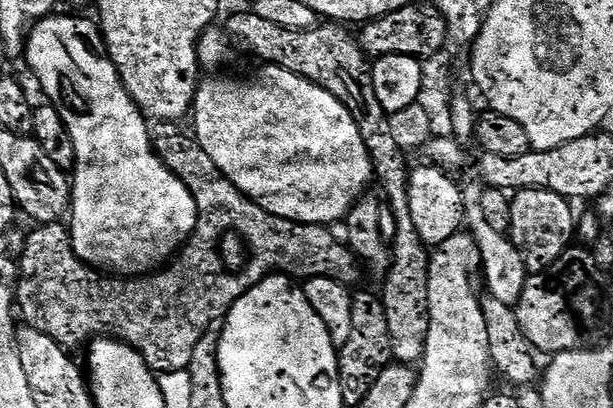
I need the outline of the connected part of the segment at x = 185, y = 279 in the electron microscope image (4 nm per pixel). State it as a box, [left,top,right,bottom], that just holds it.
[17,133,360,373]

